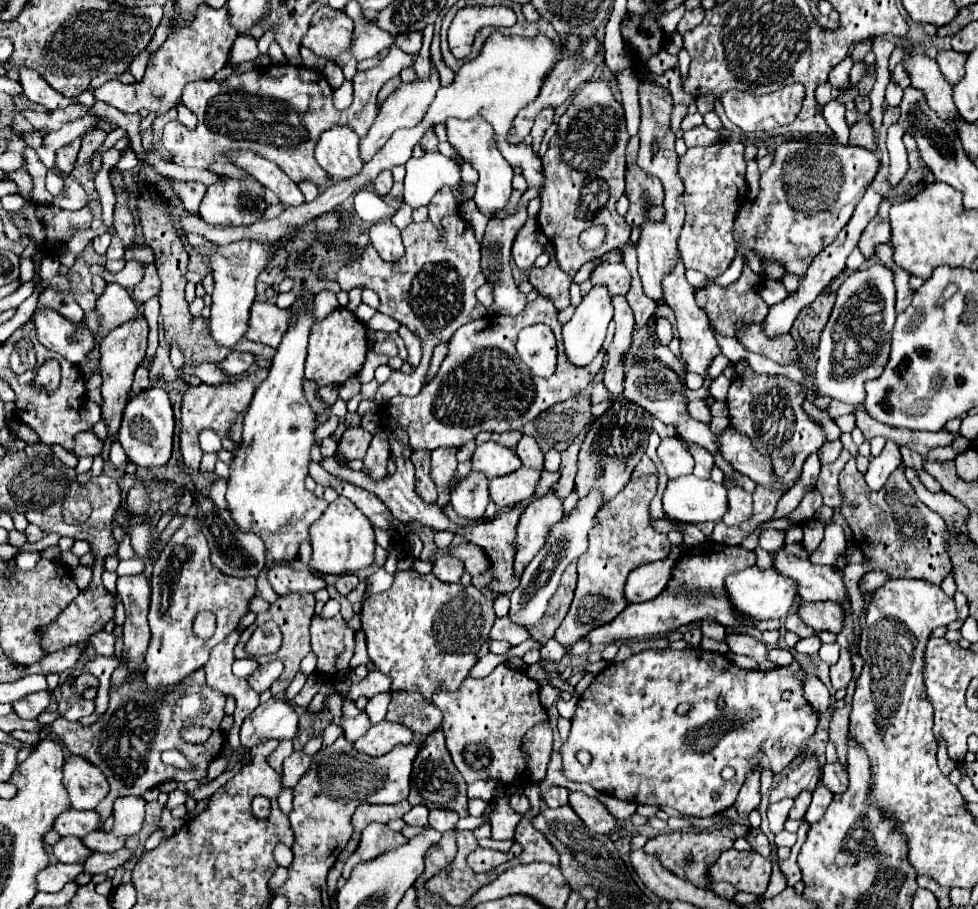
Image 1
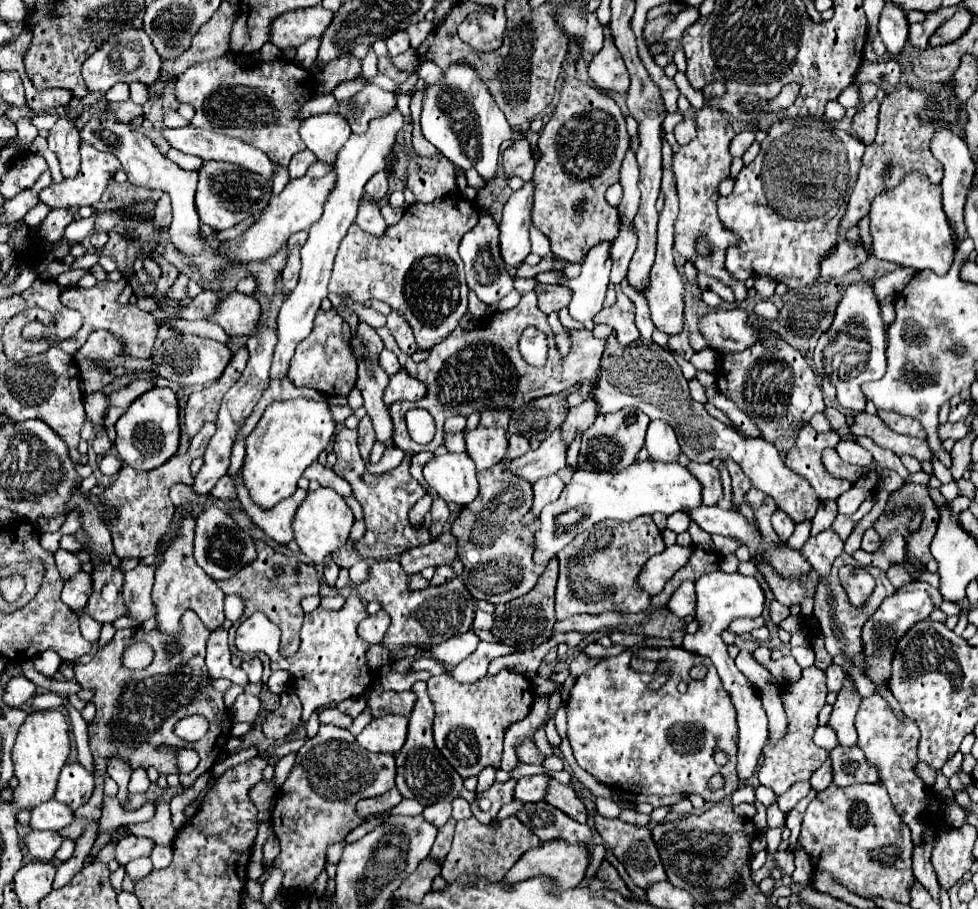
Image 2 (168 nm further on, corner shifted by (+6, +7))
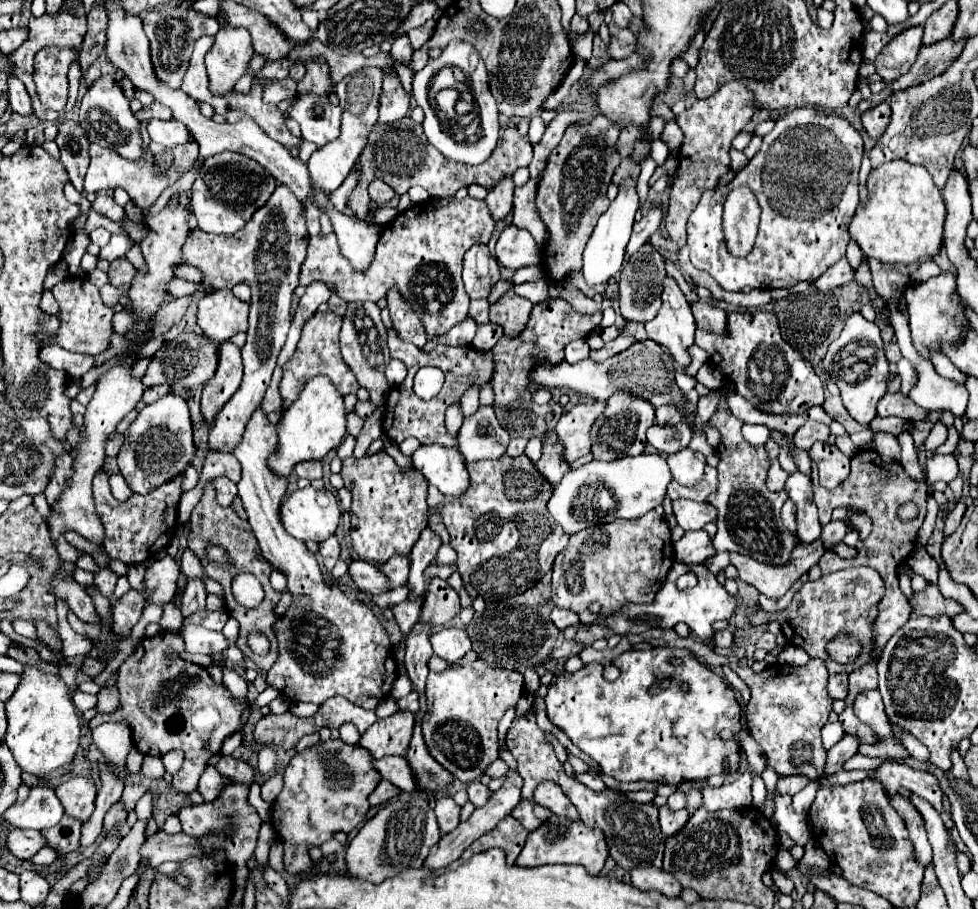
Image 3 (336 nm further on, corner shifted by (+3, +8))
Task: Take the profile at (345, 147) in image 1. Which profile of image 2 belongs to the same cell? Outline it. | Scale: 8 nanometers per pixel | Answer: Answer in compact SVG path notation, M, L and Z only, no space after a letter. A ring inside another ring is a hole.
M327 112L303 120L303 124L299 126L299 134L307 150L311 150L319 160L335 162L339 148L351 136L351 128L339 114Z

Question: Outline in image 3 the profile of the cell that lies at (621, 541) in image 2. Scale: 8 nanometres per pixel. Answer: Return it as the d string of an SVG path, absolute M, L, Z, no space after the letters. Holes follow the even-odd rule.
M656 511L646 513L638 519L616 519L612 523L600 523L596 527L590 527L586 531L580 531L576 535L570 535L570 541L562 553L558 553L552 569L552 601L560 609L570 609L580 615L582 623L592 623L598 617L608 617L614 611L626 607L626 605L638 605L638 603L650 603L654 601L658 589L666 581L668 569L674 563L674 551L672 551L672 539L670 529L662 515ZM592 601L600 601L602 611L598 615L592 615L588 611L588 605Z

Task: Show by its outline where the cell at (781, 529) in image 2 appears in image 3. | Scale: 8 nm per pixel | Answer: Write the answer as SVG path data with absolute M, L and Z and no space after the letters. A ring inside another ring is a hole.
M790 499L782 507L782 523L792 535L796 535L796 507L794 503L790 503Z

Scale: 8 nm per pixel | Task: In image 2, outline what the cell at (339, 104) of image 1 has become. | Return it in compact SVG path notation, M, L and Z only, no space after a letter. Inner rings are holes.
M332 94L316 95L303 104L296 117L305 120L312 115L327 113L331 111L335 104L336 101Z

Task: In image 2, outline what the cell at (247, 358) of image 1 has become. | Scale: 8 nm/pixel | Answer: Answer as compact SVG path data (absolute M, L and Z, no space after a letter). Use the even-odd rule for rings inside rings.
M175 334L175 336L169 336L153 352L151 358L157 366L153 370L155 376L161 376L179 386L205 386L223 374L225 366L231 360L231 350L229 350L229 346L225 346L217 340L211 340L211 338L201 338L195 334Z

